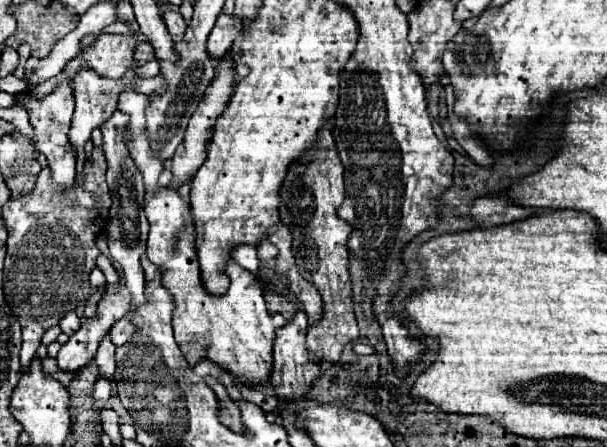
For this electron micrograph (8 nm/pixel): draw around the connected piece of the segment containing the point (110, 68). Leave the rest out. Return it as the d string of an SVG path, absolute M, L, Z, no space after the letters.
M100 34L96 44L88 48L84 54L76 56L68 62L68 66L52 80L40 84L32 96L42 98L52 90L52 84L62 82L64 78L72 80L82 64L92 68L96 74L104 78L122 78L132 68L132 56L138 44L146 42L142 34Z

